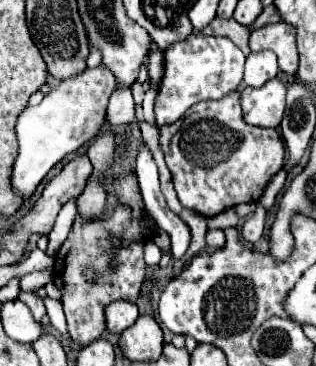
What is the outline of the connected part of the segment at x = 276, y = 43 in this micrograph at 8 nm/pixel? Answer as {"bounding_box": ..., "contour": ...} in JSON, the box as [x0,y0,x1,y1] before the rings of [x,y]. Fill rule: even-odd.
{"bounding_box":[250,21,298,75],"contour":[[[284,21],[276,25],[264,25],[250,33],[250,49],[264,51],[270,49],[278,55],[280,71],[296,75],[298,51],[296,51],[296,31],[292,31]]]}

